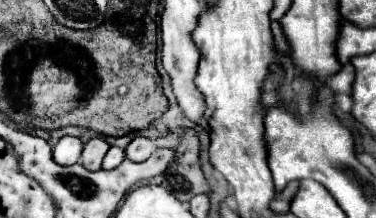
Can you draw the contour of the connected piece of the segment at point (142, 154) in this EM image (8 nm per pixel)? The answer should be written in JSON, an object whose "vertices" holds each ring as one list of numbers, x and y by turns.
{"vertices":[[136,136,128,148,126,148,126,158,132,160,132,162,144,162,150,158,150,154,156,150,156,144,150,140,150,138,142,138,142,136]]}

